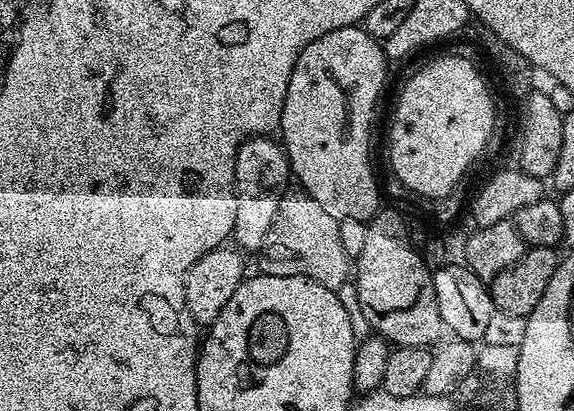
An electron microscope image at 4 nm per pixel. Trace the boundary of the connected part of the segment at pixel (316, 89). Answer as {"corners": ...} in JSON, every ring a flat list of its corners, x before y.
{"corners":[[354,25,343,29,335,29,331,33,323,33,323,37,315,37,315,41,311,41,311,45,307,45,303,49,303,53,299,53,299,61,295,61,295,69,291,69,291,81,287,85,287,97,281,114,279,142,289,158,289,170,292,178,296,182,298,179,305,186,302,187,304,194,310,195,315,201,319,201,319,205,323,205,323,209,327,209,327,213,331,213,331,217,335,217,338,221,342,219,364,219,368,221,379,210,377,202,380,201,381,195,377,192,377,175,373,172,372,161,369,160,369,126,373,123,373,110,377,107,377,98,380,97,381,90,385,87,385,66,387,66,387,60,382,44,371,38,365,32,364,26]]}

